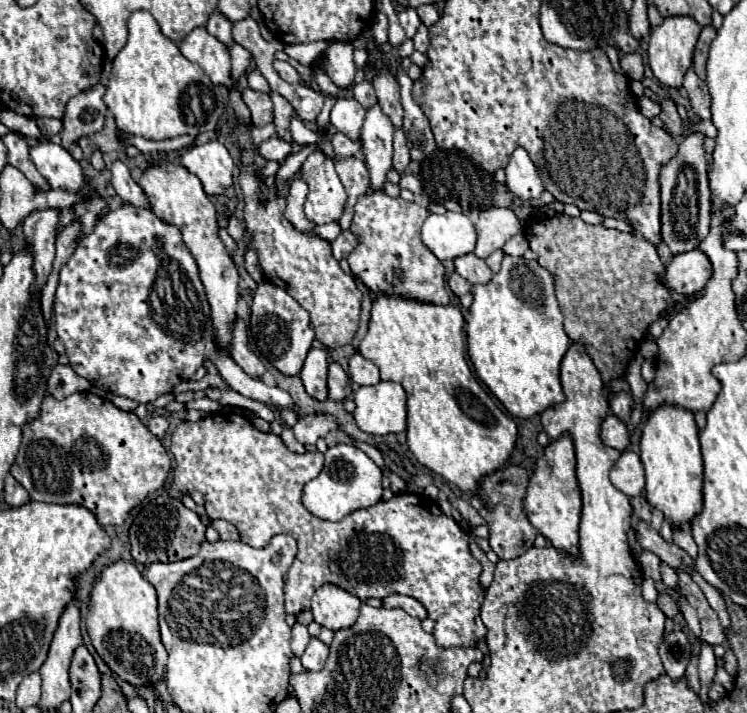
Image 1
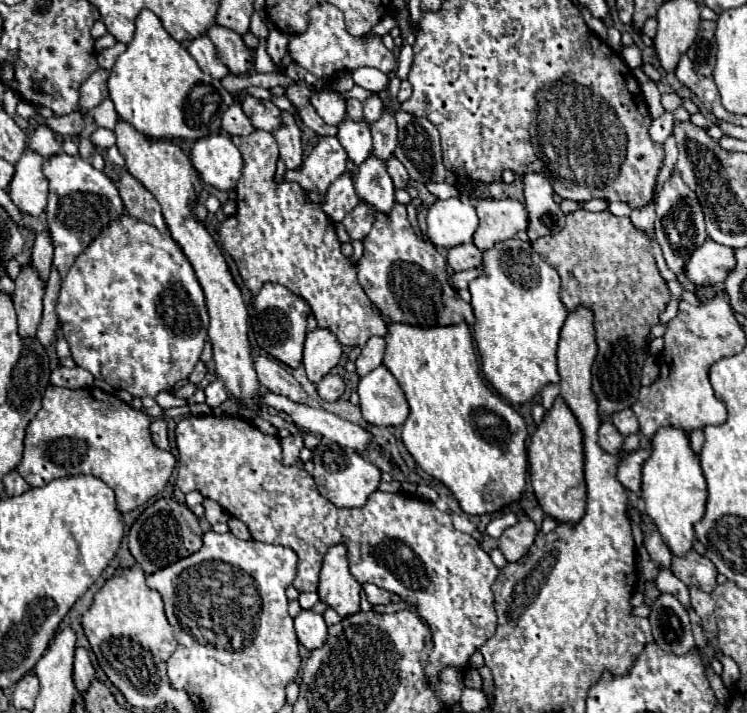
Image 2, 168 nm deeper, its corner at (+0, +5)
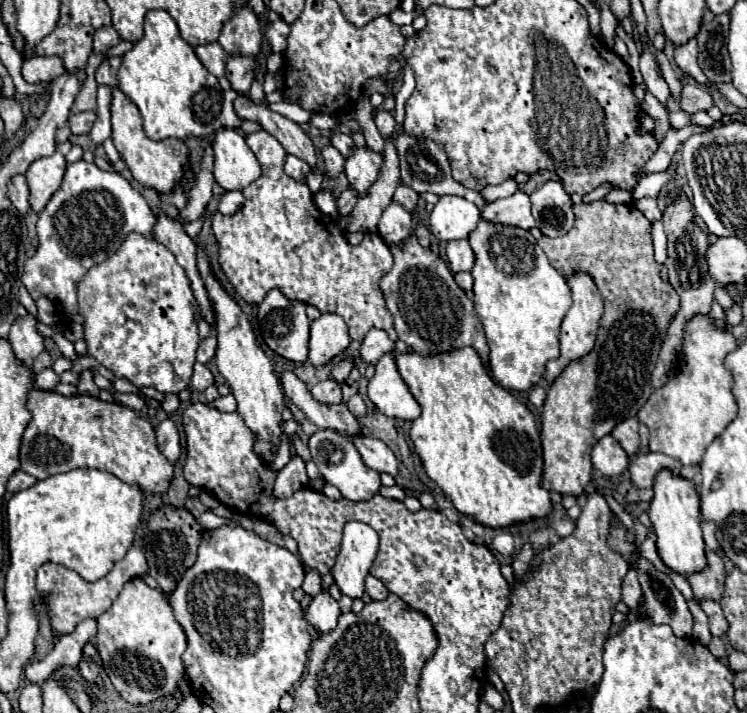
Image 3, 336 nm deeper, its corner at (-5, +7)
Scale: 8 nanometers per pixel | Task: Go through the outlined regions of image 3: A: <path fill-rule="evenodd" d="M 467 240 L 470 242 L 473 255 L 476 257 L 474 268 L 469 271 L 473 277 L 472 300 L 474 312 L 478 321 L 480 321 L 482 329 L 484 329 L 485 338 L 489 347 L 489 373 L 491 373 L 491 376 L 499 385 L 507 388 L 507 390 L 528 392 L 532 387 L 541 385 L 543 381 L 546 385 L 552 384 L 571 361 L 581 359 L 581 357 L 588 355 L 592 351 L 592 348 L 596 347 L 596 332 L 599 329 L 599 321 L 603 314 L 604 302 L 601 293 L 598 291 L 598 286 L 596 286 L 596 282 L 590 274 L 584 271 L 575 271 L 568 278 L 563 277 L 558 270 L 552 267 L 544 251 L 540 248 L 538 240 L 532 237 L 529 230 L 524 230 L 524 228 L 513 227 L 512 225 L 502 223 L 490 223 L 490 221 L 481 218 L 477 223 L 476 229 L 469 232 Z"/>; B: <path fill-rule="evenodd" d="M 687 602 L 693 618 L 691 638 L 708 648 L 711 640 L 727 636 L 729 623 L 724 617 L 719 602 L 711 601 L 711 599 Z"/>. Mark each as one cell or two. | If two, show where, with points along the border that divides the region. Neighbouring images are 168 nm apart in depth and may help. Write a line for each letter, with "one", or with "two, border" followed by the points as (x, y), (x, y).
A: two, border (567, 278), (572, 303), (560, 323), (559, 354), (545, 365), (544, 380)
B: two, border (699, 602), (699, 607), (707, 616), (708, 628), (714, 638)

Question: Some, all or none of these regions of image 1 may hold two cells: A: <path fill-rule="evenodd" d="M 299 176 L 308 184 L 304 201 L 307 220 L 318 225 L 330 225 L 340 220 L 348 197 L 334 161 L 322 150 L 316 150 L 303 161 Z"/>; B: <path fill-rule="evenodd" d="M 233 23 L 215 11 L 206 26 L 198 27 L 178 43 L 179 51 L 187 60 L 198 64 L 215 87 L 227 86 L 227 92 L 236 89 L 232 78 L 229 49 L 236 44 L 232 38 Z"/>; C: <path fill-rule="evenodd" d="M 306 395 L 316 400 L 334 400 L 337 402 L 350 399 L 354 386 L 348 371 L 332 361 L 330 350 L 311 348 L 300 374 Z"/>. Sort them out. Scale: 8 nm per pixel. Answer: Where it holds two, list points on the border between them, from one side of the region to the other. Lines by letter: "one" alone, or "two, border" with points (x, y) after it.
A: one
B: two, border (204, 26), (216, 37), (228, 49)
C: two, border (331, 360), (327, 366), (326, 396), (328, 398)

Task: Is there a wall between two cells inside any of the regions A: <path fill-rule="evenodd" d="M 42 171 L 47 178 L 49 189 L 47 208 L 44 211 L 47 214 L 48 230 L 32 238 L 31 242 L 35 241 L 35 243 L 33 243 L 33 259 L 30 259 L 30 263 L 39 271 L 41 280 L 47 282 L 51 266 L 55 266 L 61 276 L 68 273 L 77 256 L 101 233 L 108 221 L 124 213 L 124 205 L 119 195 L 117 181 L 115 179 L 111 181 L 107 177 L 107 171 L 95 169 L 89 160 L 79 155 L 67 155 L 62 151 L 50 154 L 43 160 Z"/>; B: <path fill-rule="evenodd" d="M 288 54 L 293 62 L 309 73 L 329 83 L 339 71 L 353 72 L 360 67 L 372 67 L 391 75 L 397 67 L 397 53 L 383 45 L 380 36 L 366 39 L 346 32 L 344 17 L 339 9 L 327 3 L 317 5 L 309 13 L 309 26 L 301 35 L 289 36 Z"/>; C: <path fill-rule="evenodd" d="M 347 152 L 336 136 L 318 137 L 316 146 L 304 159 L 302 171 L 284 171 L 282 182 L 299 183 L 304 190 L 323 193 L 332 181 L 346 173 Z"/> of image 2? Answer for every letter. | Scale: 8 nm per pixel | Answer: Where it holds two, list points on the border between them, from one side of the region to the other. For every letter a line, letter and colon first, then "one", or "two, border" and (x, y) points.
A: two, border (48, 229), (53, 248), (52, 265)
B: one
C: one

